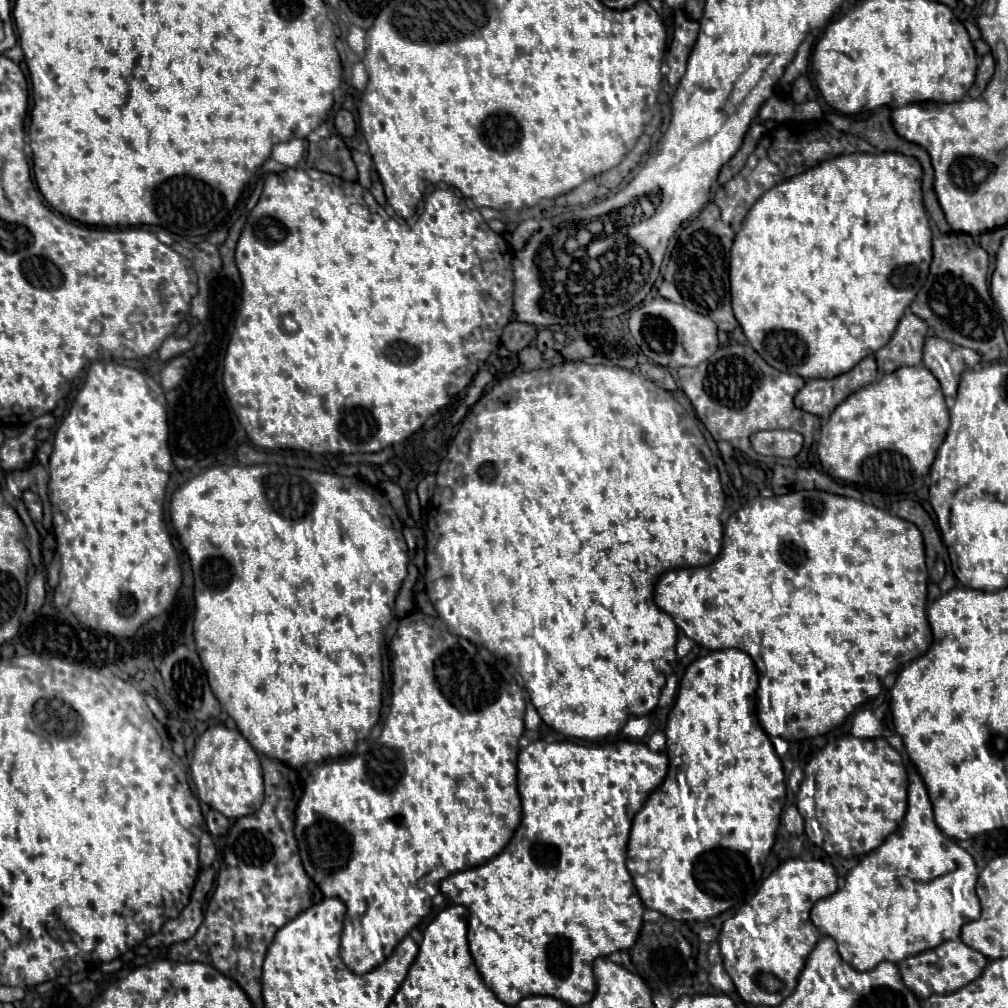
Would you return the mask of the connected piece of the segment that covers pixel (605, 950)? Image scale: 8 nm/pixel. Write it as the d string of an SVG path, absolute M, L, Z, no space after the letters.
M536 740L530 746L520 750L520 754L518 754L518 794L522 800L522 822L516 828L512 840L496 858L488 860L486 864L480 864L480 866L470 868L470 870L454 872L452 876L448 876L440 882L442 894L452 904L462 904L468 908L468 912L470 912L470 920L468 920L470 954L476 962L476 968L482 974L484 984L506 1006L514 1006L524 996L530 996L530 994L552 996L552 998L558 998L570 1006L588 1004L596 992L596 982L592 976L594 958L608 956L608 954L618 952L618 950L628 950L636 942L638 932L642 928L644 904L638 898L632 876L626 868L626 844L628 844L628 834L630 834L634 814L642 808L642 804L650 796L650 792L654 792L662 784L666 772L668 772L668 756L664 752L654 752L646 744L634 742L634 740L622 740L616 744L608 744L608 746L582 746L576 742L552 742L552 744L548 744L544 740Z

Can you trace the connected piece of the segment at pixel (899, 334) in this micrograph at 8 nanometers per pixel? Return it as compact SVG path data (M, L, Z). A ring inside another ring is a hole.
M908 310L902 316L890 342L876 352L878 370L882 374L890 374L902 366L920 366L926 334L928 334L928 324L924 324L920 316Z

